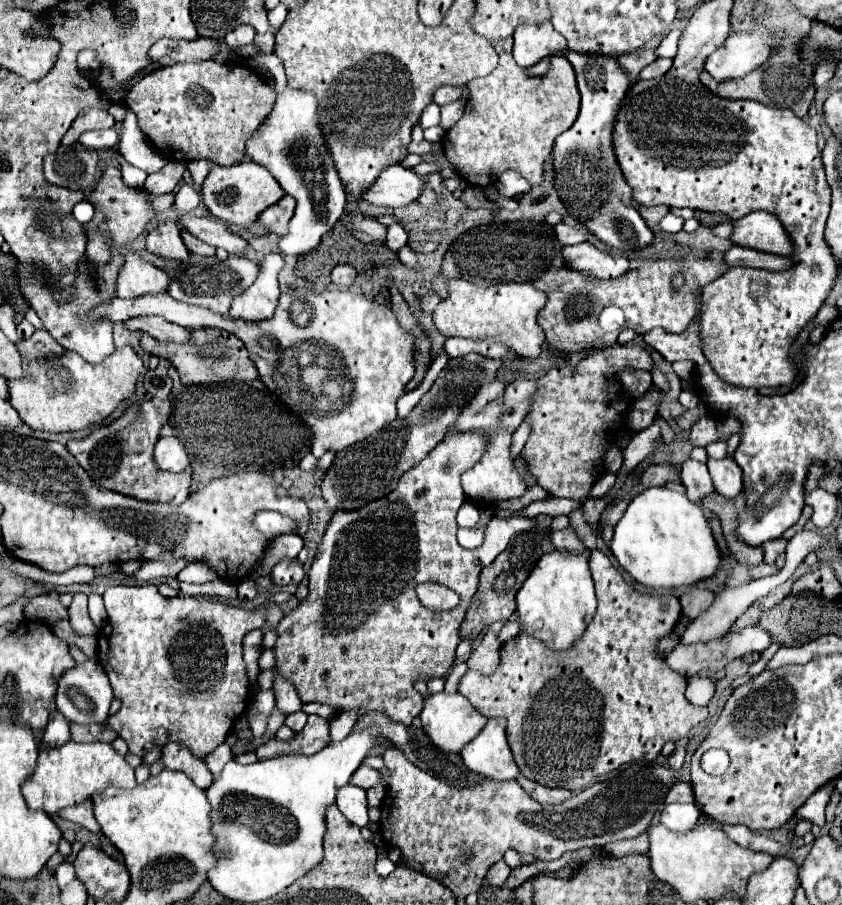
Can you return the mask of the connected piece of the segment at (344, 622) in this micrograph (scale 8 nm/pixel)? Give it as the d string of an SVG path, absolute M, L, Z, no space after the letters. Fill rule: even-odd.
M463 432L463 434L453 434L449 438L445 438L441 444L437 444L437 448L433 452L429 452L429 456L425 456L425 460L421 460L421 464L413 466L409 472L405 472L405 476L401 476L397 488L381 498L381 500L375 500L375 502L369 502L365 508L361 510L355 510L355 512L345 512L345 510L339 510L331 522L329 522L329 528L325 530L325 536L319 544L319 552L311 564L311 570L309 570L309 594L305 600L299 602L299 606L295 610L291 610L289 614L283 616L283 620L279 622L277 626L277 632L279 632L279 638L277 638L277 644L275 644L275 654L277 654L277 668L279 668L279 674L285 676L285 680L289 680L301 702L323 702L323 704L329 704L333 706L337 712L345 712L345 710L351 710L351 708L359 708L359 714L365 714L365 712L373 712L373 710L383 710L387 716L391 716L393 720L401 722L401 724L411 724L413 718L423 710L423 704L421 704L421 694L415 692L413 688L413 682L417 678L421 678L421 674L427 674L427 678L441 678L445 676L453 662L455 662L455 648L457 644L461 642L461 634L459 634L459 628L461 628L461 622L465 618L465 612L467 612L467 606L469 606L469 600L471 596L475 594L477 590L477 584L479 584L479 572L481 568L489 566L493 562L493 558L497 558L509 544L509 538L513 534L519 534L519 532L527 532L531 530L535 524L531 518L508 518L500 519L497 516L493 516L487 526L485 533L485 540L480 548L475 550L467 550L463 548L459 542L457 542L457 522L455 522L455 516L457 516L457 510L461 508L461 504L465 502L465 494L463 494L463 488L459 486L459 478L465 470L469 470L473 464L477 464L477 460L481 458L485 450L485 438L481 436L481 432ZM421 582L437 582L441 586L447 586L451 588L453 592L459 594L461 602L459 606L455 606L453 610L445 610L445 612L437 612L437 610L429 610L425 608L417 594L415 594L415 586L421 584Z

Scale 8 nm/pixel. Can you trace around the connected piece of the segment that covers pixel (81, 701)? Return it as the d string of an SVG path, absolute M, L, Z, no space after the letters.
M87 660L85 664L77 664L59 678L55 702L69 722L79 722L79 724L105 722L109 716L111 700L113 700L113 692L109 686L109 678L97 660Z

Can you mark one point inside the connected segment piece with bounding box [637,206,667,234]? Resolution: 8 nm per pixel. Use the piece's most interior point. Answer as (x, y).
(652, 215)

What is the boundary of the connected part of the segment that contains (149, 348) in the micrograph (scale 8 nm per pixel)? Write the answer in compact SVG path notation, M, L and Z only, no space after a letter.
M195 328L191 330L191 340L185 344L175 342L159 342L153 340L153 336L143 334L141 336L141 348L149 354L155 354L159 358L169 360L185 386L189 384L213 384L213 382L227 382L227 380L255 380L257 368L253 360L247 354L245 344L235 336L219 328Z

